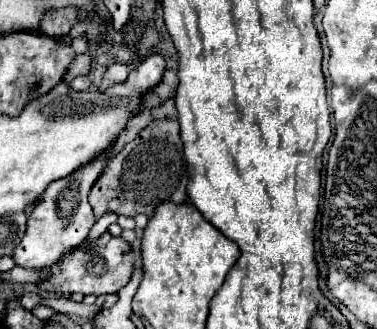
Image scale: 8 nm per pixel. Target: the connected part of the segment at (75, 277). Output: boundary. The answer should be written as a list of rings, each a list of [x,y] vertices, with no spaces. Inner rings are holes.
[[[107,232],[101,238],[97,238],[95,242],[83,244],[79,250],[63,256],[59,264],[53,264],[51,268],[47,268],[47,270],[51,270],[53,276],[47,282],[41,282],[39,286],[43,290],[57,292],[57,294],[81,292],[81,294],[101,296],[101,294],[109,294],[109,292],[119,292],[129,282],[133,264],[135,264],[135,252],[133,252],[133,248],[123,238],[113,238]],[[87,252],[95,252],[97,254],[97,258],[91,260],[93,264],[89,264],[89,266],[87,266],[87,260],[85,258],[79,258],[79,256],[83,256]]]

